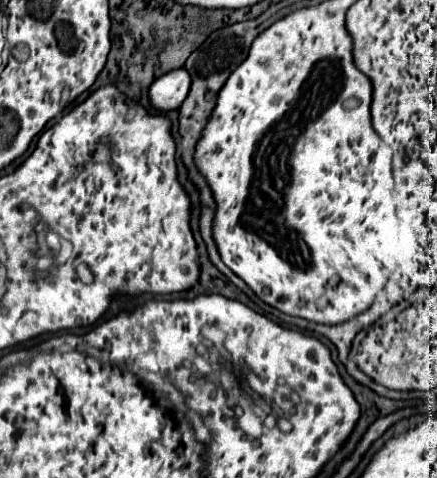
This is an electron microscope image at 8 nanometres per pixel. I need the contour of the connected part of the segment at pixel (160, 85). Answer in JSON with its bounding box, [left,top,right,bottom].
[149,69,191,111]

